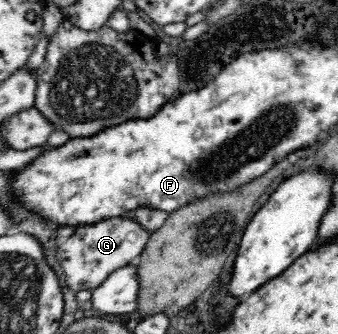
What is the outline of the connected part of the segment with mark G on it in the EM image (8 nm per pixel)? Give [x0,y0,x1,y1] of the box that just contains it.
[56,217,152,292]

